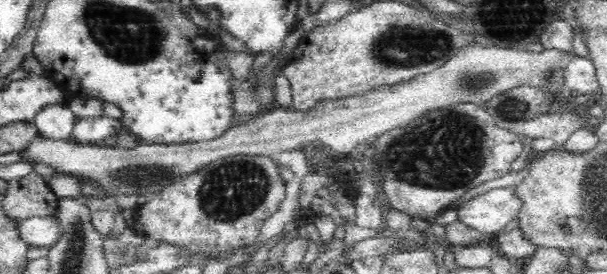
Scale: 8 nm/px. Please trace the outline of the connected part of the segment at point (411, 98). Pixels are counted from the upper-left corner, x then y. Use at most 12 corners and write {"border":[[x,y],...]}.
{"border":[[465,45],[437,69],[209,141],[132,149],[38,135],[27,163],[155,199],[237,155],[352,156],[413,119],[545,87],[577,55]]}

